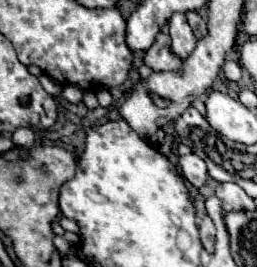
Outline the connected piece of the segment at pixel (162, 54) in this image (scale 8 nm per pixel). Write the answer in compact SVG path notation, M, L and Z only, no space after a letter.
M160 31L156 35L154 45L144 55L144 65L148 65L156 73L160 73L160 71L182 73L182 59L178 59L170 53L170 37L166 31Z

